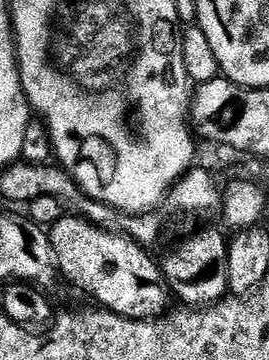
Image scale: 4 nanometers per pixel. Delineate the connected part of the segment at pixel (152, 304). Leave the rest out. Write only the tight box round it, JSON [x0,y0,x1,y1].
[49,214,173,320]

